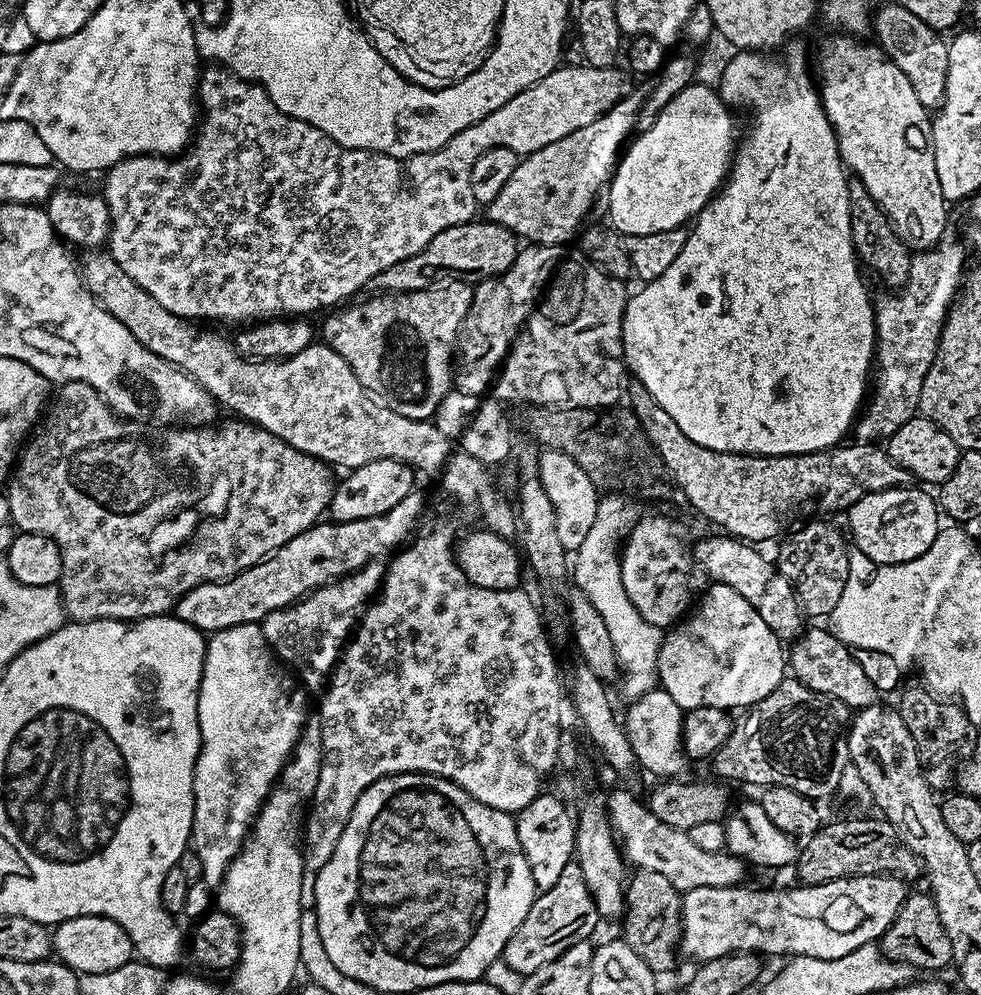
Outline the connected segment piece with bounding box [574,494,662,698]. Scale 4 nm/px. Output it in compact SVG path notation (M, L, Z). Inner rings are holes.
M627 494L601 495L596 511L594 538L588 539L574 553L575 587L582 589L590 598L590 602L594 602L598 614L602 614L606 622L606 630L610 630L610 638L614 642L619 667L623 671L625 668L632 675L624 680L624 692L628 698L641 696L657 687L656 663L662 639L661 628L646 622L646 618L642 618L642 614L634 610L634 602L630 602L626 594L626 586L622 586L618 545L622 537L632 531L632 525L641 520L642 511L640 512L639 506L641 507L633 497Z

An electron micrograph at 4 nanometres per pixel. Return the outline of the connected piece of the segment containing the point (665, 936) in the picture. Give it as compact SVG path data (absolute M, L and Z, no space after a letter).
M645 868L633 871L626 884L624 903L626 905L622 923L622 939L632 947L634 954L650 966L657 974L668 972L676 964L682 930L682 894L662 874Z

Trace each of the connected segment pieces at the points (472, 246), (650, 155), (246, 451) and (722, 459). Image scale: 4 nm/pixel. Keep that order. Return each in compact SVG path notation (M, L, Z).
M473 218L464 224L442 230L442 234L434 234L434 238L430 238L421 252L410 258L402 258L402 262L394 262L394 266L386 266L386 270L382 270L382 274L372 279L370 284L376 287L377 293L387 294L431 288L445 278L469 282L489 280L492 276L501 276L510 270L517 251L518 238L509 228L487 218Z
M700 83L689 84L686 90L682 90L682 94L674 97L656 115L656 121L649 128L643 129L623 149L606 197L607 223L621 236L658 234L662 230L685 227L689 222L695 221L700 211L712 201L728 179L728 173L732 171L732 158L738 147L733 109L725 103L715 87L707 88Z
M69 380L57 388L60 389L57 392L55 389L54 403L47 409L42 427L23 445L24 453L23 448L19 453L18 463L6 485L6 495L11 523L19 531L49 536L58 546L62 554L62 574L58 585L60 597L64 600L65 613L73 621L145 620L151 616L171 613L182 594L186 594L194 586L210 584L214 580L228 580L239 572L245 572L247 568L253 568L255 564L267 560L272 553L286 546L290 538L298 538L298 534L311 528L323 517L320 516L323 512L325 515L329 511L334 487L333 469L323 460L316 460L313 456L294 450L294 446L282 442L282 438L259 428L257 424L249 424L243 418L228 418L232 420L215 426L164 426L152 430L156 432L139 432L136 429L139 427L122 422L121 417L96 393L94 386L81 380Z
M633 379L627 385L626 404L662 458L679 495L685 496L710 523L717 524L720 527L717 529L745 542L775 541L785 531L784 523L811 504L817 504L824 512L832 512L835 508L847 510L863 495L894 487L906 488L914 480L910 470L898 466L888 451L876 442L841 442L834 448L793 456L719 452L690 442L690 438L682 434L678 422L654 402L650 390L646 390L642 382Z

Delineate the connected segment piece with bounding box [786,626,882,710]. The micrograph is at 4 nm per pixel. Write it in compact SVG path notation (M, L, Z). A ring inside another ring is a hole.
M808 626L796 637L791 645L792 652L790 648L786 656L791 675L810 686L810 690L818 690L822 694L838 698L850 710L874 706L881 699L882 693L872 685L870 678L866 678L862 666L858 666L855 651L835 631L825 628Z

